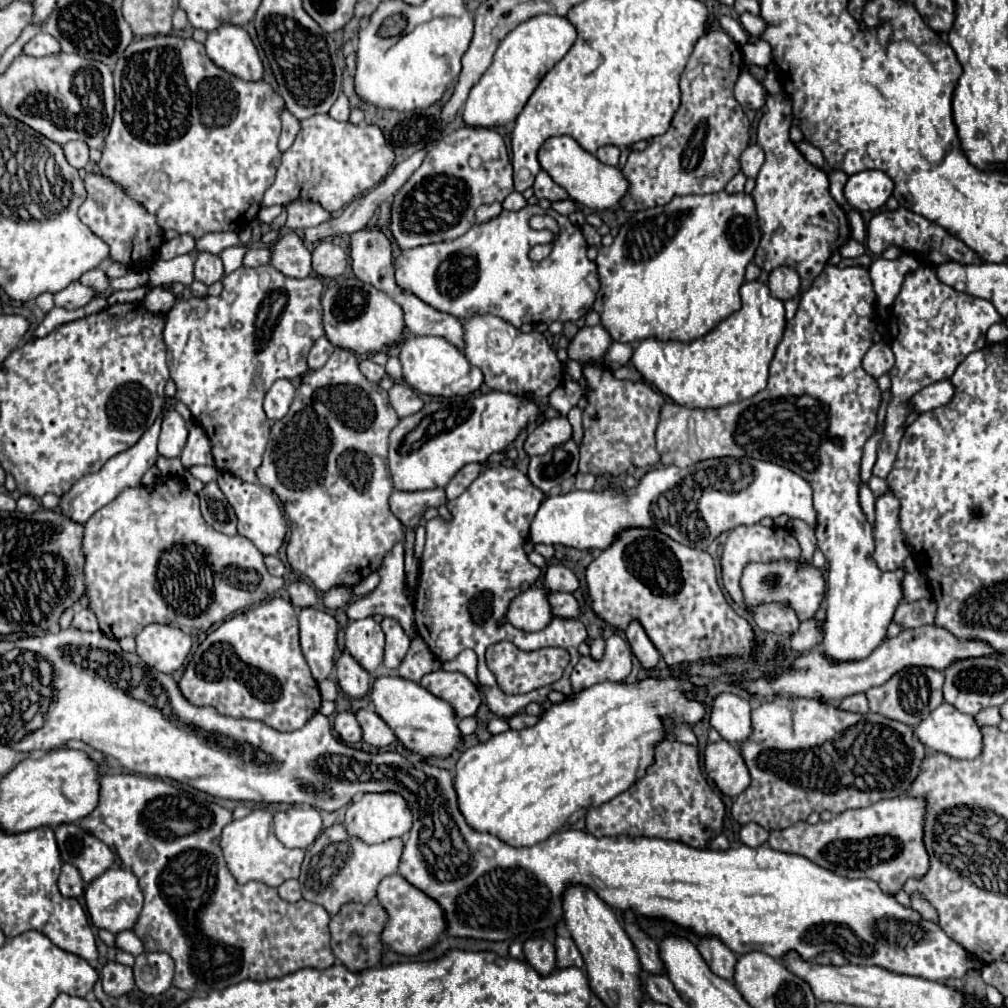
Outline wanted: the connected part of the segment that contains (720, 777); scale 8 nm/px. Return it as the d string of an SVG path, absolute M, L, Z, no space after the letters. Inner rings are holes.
M728 741L710 743L706 747L704 763L708 777L728 797L740 795L750 785L750 773L740 749Z

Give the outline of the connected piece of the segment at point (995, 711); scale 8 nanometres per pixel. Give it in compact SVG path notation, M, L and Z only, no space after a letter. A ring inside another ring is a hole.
M988 707L986 711L980 711L978 715L976 715L976 719L978 719L978 725L1000 725L1000 721L1002 721L1002 715L1000 715L1000 709L998 707Z

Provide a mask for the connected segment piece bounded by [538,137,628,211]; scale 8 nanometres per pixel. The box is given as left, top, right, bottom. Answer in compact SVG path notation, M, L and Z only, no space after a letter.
M572 137L546 139L538 151L538 163L560 187L566 187L568 195L576 203L586 205L594 211L616 207L618 199L622 199L622 195L626 193L626 187L628 187L622 171L618 171L616 167L600 163L592 153L584 151Z

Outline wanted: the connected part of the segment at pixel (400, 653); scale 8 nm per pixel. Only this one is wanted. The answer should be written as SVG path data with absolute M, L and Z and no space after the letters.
M384 617L382 631L386 635L386 651L384 651L384 665L388 669L398 669L406 651L410 649L410 637L404 633L396 619Z

